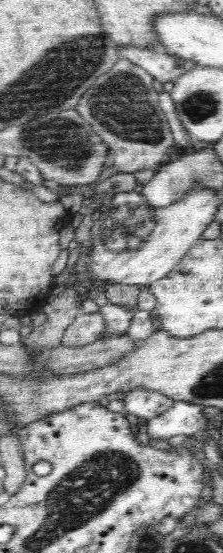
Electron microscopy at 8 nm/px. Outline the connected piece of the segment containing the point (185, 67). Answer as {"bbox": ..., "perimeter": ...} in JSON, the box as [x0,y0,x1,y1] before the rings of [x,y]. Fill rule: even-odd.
{"bbox":[119,47,195,83],"perimeter":[[[119,47],[119,57],[132,61],[142,67],[151,78],[159,83],[175,82],[183,73],[195,67],[195,60],[185,60],[165,51],[137,49],[136,47]]]}

